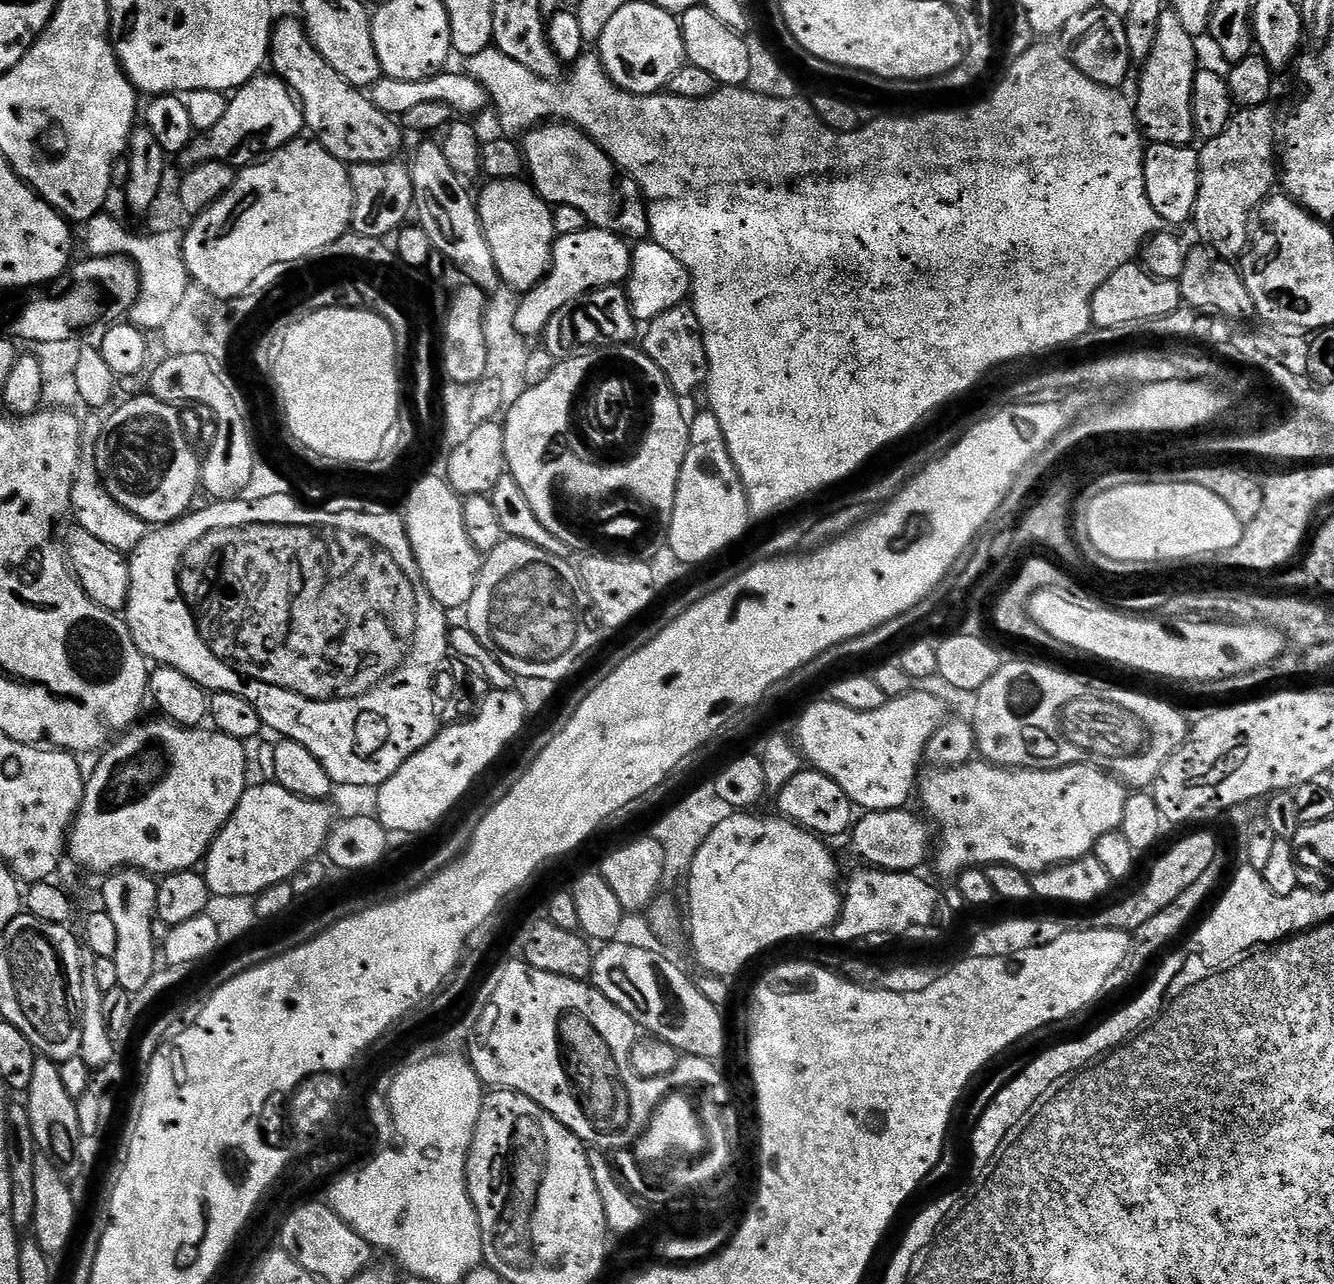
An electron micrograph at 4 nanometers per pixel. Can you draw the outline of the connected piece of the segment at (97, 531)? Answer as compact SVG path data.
M92 414L92 417L82 424L82 448L85 453L80 461L80 469L76 472L74 486L72 487L71 515L76 515L75 523L82 530L87 530L89 534L94 534L94 538L106 542L106 546L114 546L114 550L130 554L146 538L150 531L150 525L142 518L138 518L130 510L126 510L118 503L106 490L106 486L100 481L100 471L96 469L96 457L92 455L96 451L96 443L100 440L100 430L102 427L101 417Z

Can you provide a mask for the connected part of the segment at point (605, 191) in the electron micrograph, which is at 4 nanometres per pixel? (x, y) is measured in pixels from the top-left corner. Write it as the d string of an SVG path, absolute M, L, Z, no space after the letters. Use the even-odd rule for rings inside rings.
M545 122L529 131L522 140L522 151L530 183L549 205L574 206L586 214L589 225L601 228L629 242L649 239L648 205L640 188L616 163L573 124Z

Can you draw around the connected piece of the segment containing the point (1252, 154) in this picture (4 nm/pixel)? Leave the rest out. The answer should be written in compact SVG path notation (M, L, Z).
M1267 107L1241 108L1233 115L1218 138L1207 141L1199 149L1200 153L1200 189L1196 199L1194 225L1196 232L1201 236L1203 243L1216 251L1223 260L1239 261L1239 256L1248 248L1248 235L1252 232L1252 215L1261 211L1262 205L1269 196L1273 195L1278 184L1278 164L1272 161L1272 139L1277 139L1278 124L1268 113Z

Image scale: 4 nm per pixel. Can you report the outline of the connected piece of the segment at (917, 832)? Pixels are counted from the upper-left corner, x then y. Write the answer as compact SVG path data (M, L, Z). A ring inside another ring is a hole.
M895 808L894 810L886 810L885 812L864 812L863 815L855 821L854 827L851 829L852 836L852 852L858 859L864 860L865 865L874 868L883 868L886 872L916 872L924 863L929 863L930 853L934 848L934 836L928 833L930 824L923 815L915 816L914 813L908 812L904 808Z

